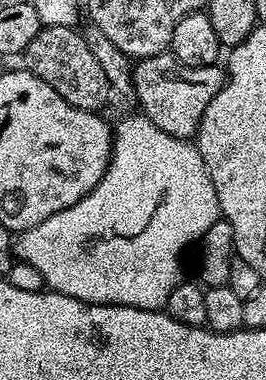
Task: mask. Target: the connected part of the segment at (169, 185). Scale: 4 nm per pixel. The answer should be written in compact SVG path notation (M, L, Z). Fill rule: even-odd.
M168 132L158 134L158 150L150 150L150 142L134 142L134 150L112 150L112 160L96 188L82 201L72 204L72 208L64 208L48 220L36 224L32 228L21 231L16 238L16 254L21 261L32 264L32 268L40 271L44 276L46 286L55 294L72 296L81 302L88 304L100 304L101 306L131 306L132 308L144 308L145 310L162 310L165 307L168 296L172 296L172 288L183 281L182 253L190 245L201 243L202 234L208 232L206 227L206 214L220 214L216 188L210 185L210 174L198 174L198 162L202 157L196 153L193 141L176 136L168 136Z

